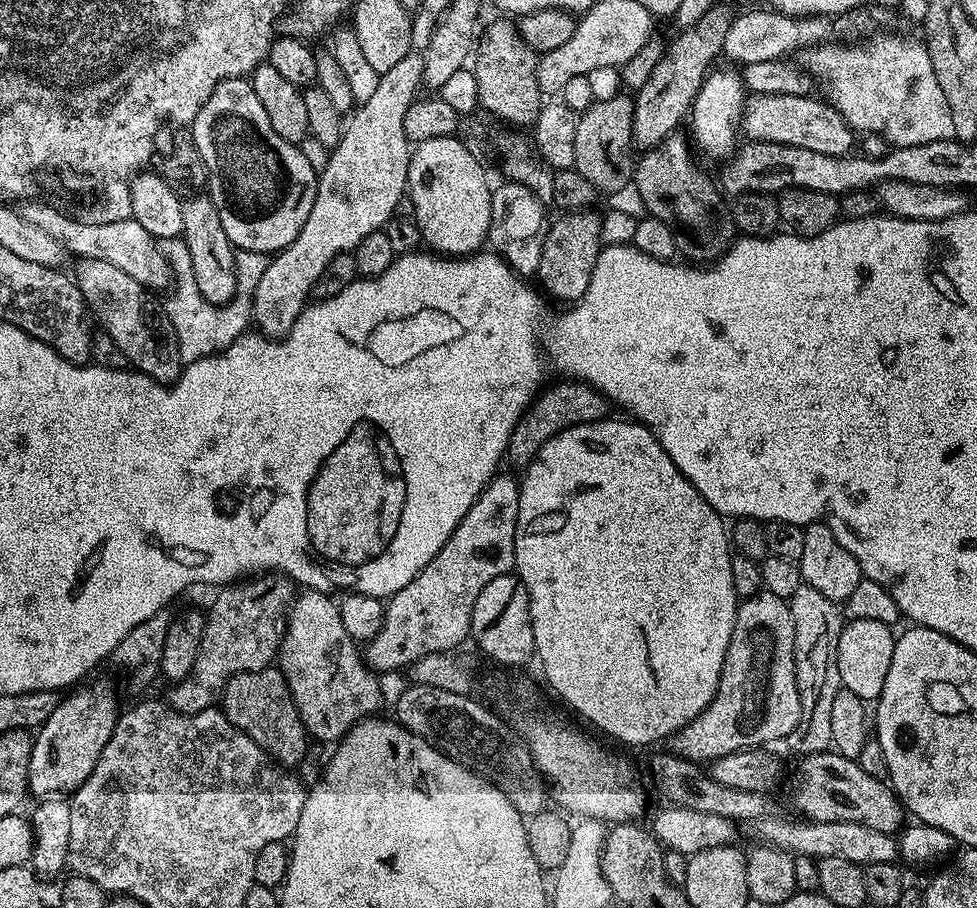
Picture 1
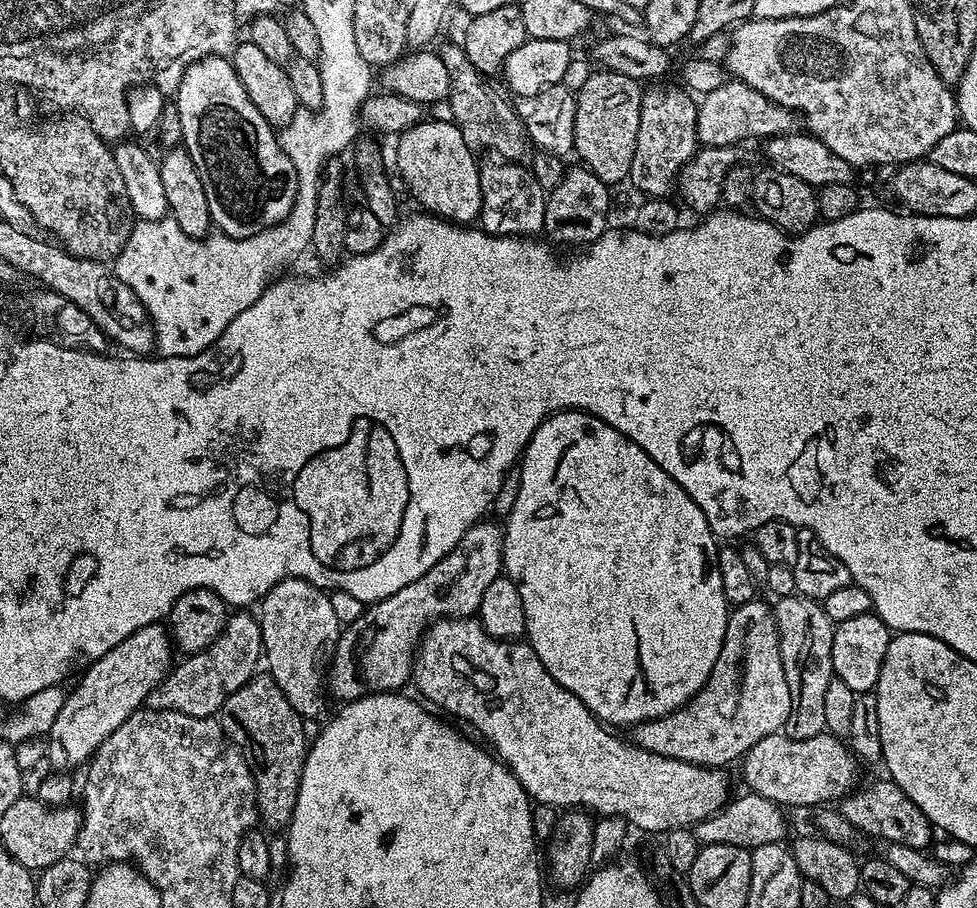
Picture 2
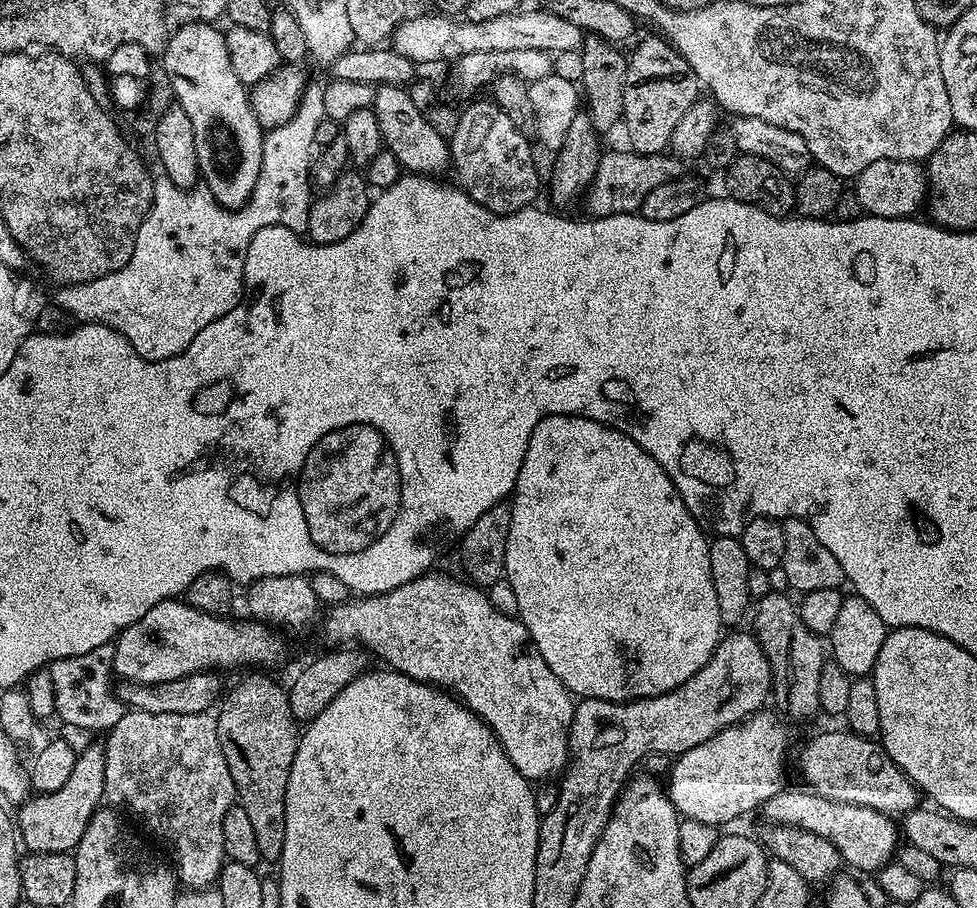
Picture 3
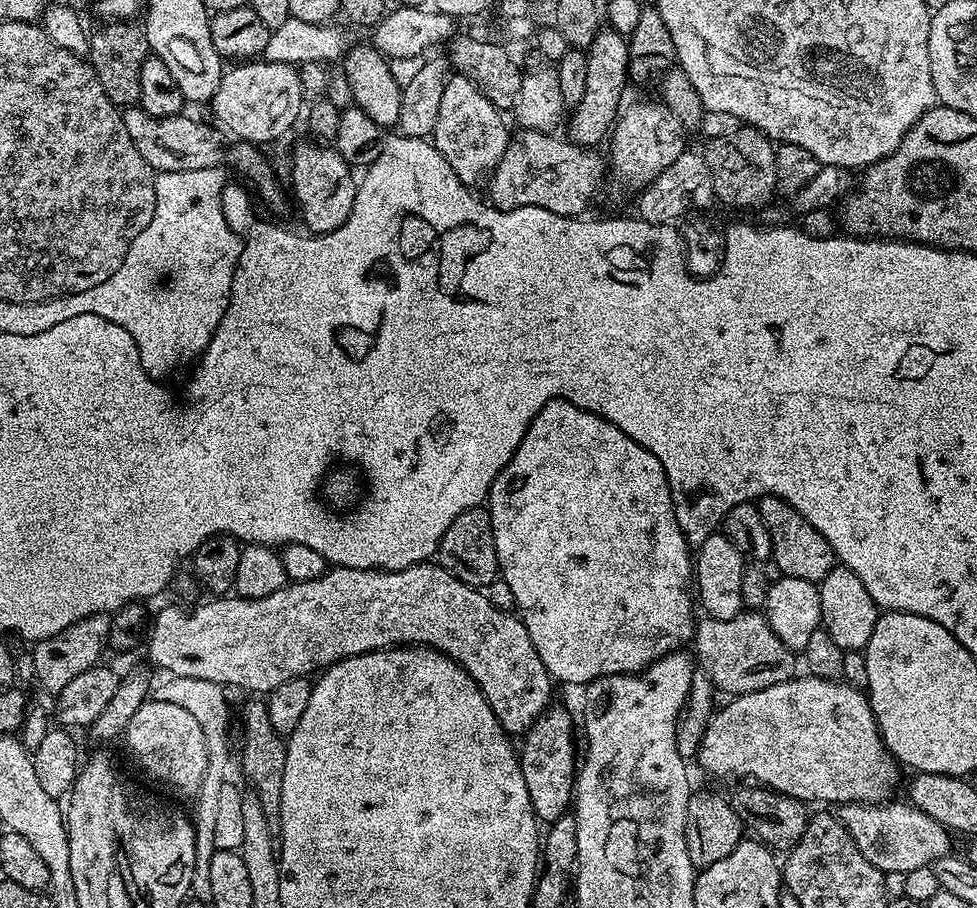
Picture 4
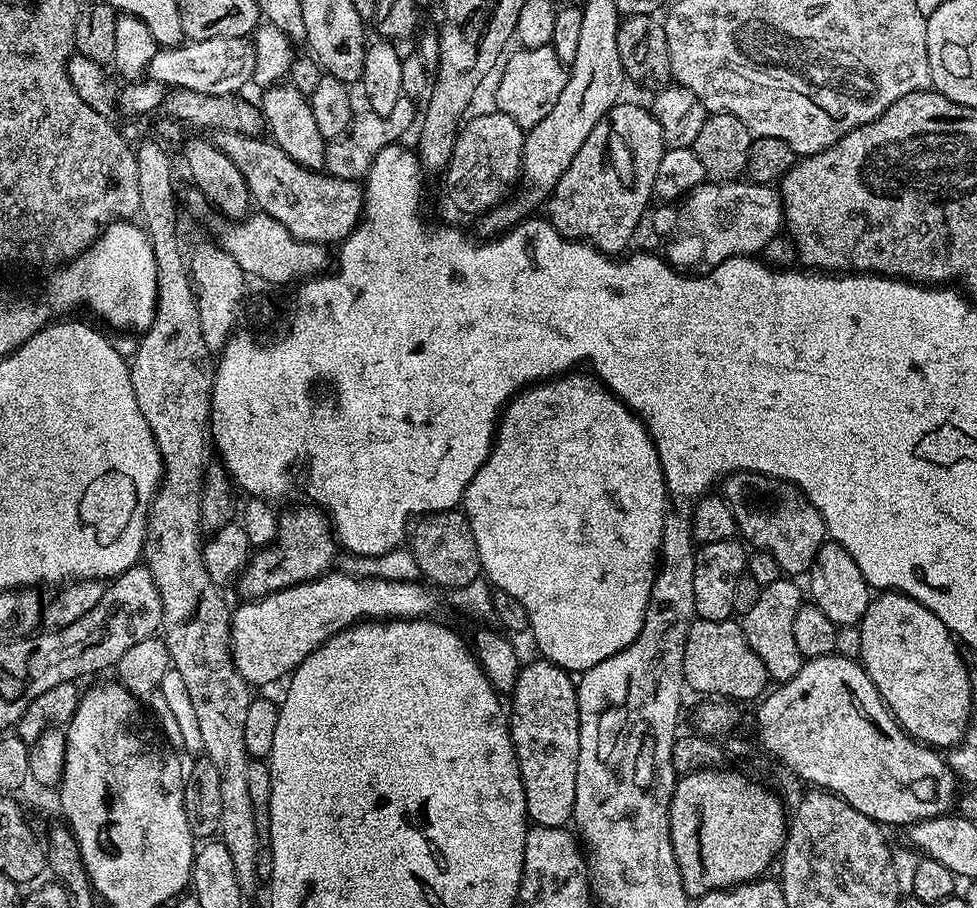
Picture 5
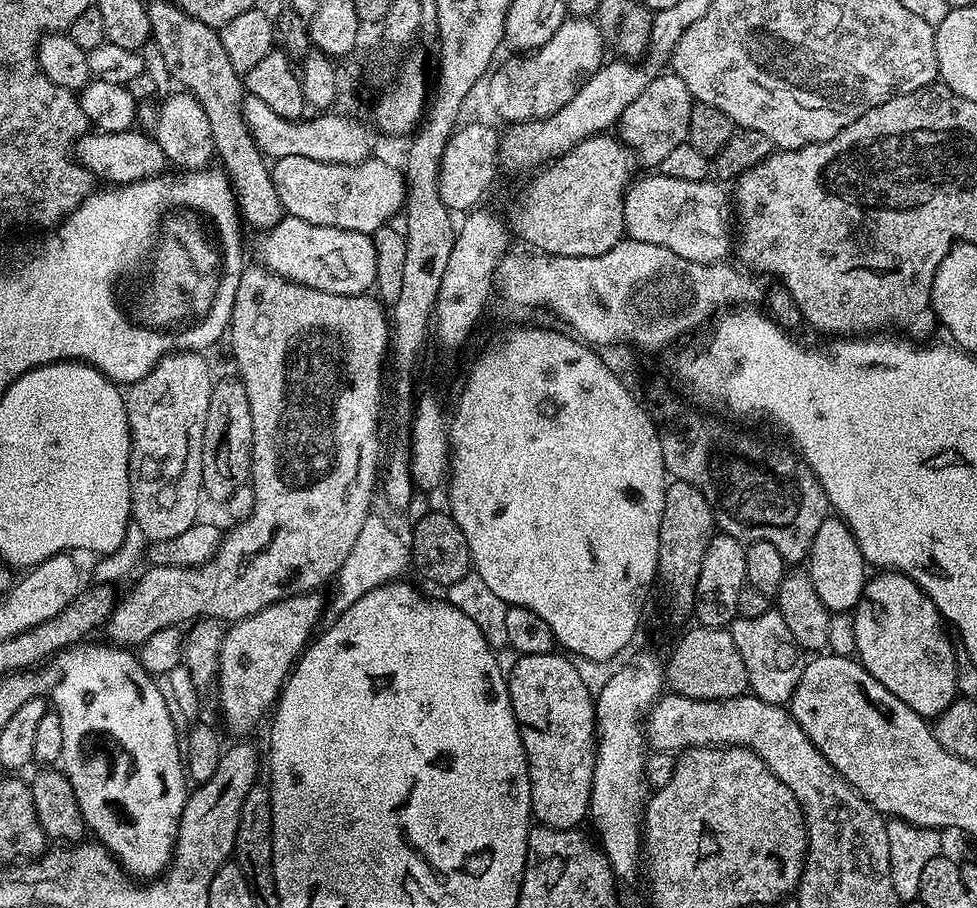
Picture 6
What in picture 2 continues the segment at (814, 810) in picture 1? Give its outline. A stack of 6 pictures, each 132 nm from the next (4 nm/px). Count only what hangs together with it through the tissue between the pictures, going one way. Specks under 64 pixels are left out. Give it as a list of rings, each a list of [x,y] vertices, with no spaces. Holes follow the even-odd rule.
[[[883,779],[876,780],[873,784],[862,785],[861,783],[853,787],[852,791],[839,801],[838,807],[844,815],[845,822],[868,836],[881,836],[888,844],[927,849],[929,847],[927,844],[931,842],[934,835],[934,829],[926,814],[922,814],[922,810],[918,810],[918,806],[914,806],[914,802],[906,798],[904,791],[892,779]]]

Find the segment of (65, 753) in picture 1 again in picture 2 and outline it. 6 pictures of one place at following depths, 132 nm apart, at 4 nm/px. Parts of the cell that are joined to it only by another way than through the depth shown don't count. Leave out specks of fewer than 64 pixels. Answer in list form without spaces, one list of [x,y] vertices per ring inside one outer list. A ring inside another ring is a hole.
[[[163,623],[151,624],[134,630],[130,638],[118,642],[114,650],[83,669],[76,689],[67,693],[65,705],[54,721],[50,733],[52,741],[49,739],[46,744],[46,760],[53,764],[51,767],[64,770],[69,767],[67,764],[87,765],[102,742],[106,742],[130,714],[139,712],[150,690],[164,681],[174,664],[172,652],[174,641],[169,629]]]

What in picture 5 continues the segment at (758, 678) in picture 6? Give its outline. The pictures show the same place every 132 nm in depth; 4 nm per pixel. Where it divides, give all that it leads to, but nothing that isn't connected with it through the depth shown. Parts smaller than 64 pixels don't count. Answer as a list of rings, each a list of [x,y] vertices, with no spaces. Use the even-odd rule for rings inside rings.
[[[781,578],[763,585],[758,602],[742,616],[746,640],[750,642],[754,654],[762,658],[769,677],[776,682],[794,678],[805,662],[804,655],[798,650],[798,642],[794,642],[794,622],[802,606],[800,588],[796,583],[795,579]]]

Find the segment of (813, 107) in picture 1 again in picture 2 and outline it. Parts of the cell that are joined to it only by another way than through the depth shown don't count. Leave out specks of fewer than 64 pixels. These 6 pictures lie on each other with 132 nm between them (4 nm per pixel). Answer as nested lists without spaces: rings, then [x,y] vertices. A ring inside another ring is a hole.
[[[730,78],[722,86],[718,86],[718,90],[703,93],[696,113],[698,114],[696,138],[705,148],[727,144],[740,146],[743,145],[743,140],[756,140],[759,136],[761,138],[786,136],[798,128],[798,116],[792,109],[766,98],[766,94],[746,86],[735,78]]]

